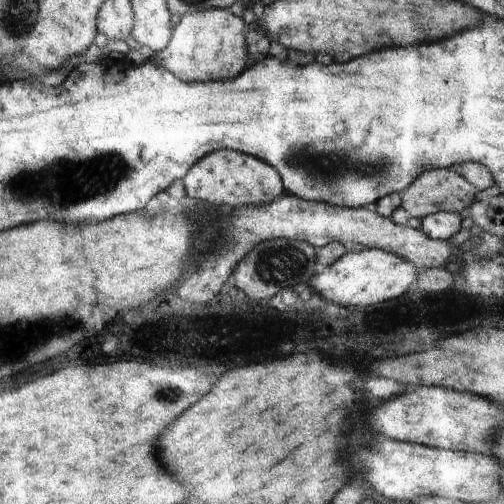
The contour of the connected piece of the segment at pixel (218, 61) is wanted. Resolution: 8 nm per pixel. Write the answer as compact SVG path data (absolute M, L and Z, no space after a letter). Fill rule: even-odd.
M228 8L205 9L185 14L178 26L171 45L153 62L172 70L185 82L212 82L234 80L250 66L248 50L248 24L243 17L235 16Z

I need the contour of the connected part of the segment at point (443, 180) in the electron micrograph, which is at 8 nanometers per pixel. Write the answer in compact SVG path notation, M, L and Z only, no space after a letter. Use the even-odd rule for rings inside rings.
M430 169L422 176L416 178L411 186L404 190L403 205L401 206L408 212L408 216L414 218L424 218L438 211L462 212L464 208L472 206L472 202L479 194L479 188L472 186L463 175L450 170Z

